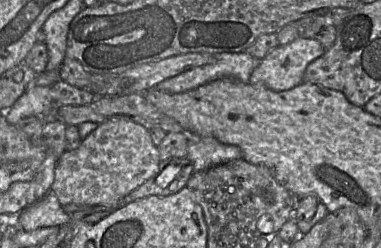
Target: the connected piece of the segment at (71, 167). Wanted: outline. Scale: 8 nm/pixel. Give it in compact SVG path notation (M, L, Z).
M112 118L103 123L83 139L78 148L65 151L59 158L55 168L55 178L51 192L56 195L63 206L75 204L78 206L105 206L117 209L122 200L134 189L142 185L160 172L160 155L153 144L149 130L142 125L123 118Z

